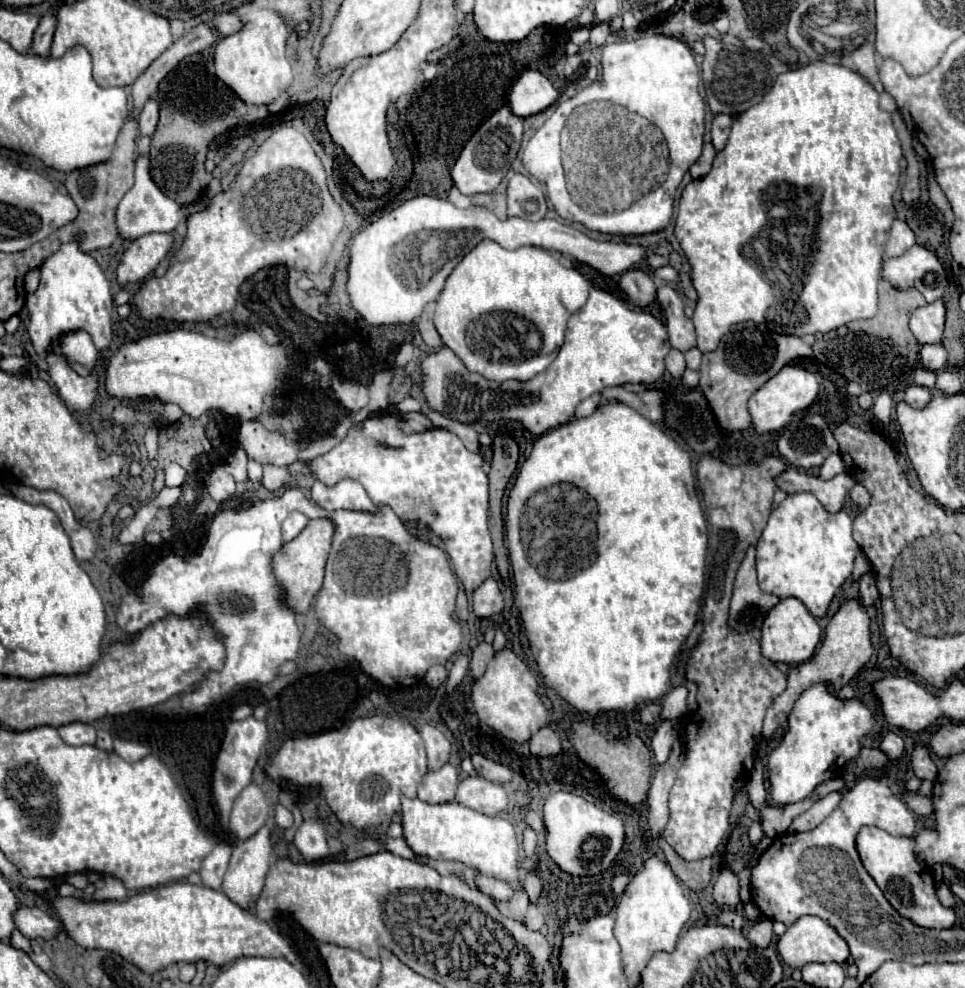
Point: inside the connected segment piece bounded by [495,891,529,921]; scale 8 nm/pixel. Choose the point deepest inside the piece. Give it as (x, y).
(516, 908)

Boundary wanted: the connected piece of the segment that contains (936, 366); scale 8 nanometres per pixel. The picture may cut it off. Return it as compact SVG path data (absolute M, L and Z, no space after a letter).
M923 345L921 347L921 365L929 371L939 371L947 365L947 351L943 345Z

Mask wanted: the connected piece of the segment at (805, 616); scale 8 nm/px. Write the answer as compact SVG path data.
M795 597L781 599L763 621L763 635L761 635L761 653L771 659L773 663L803 663L811 659L815 647L821 639L821 629L809 609Z

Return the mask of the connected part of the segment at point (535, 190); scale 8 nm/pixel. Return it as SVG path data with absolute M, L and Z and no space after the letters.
M515 173L507 185L507 207L509 215L527 221L539 221L547 213L545 195L539 183L531 181L527 175Z

